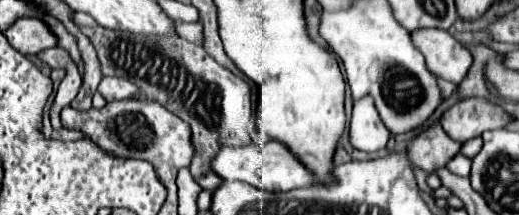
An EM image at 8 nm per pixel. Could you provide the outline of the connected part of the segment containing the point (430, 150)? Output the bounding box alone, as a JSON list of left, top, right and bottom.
[407,127,461,173]

